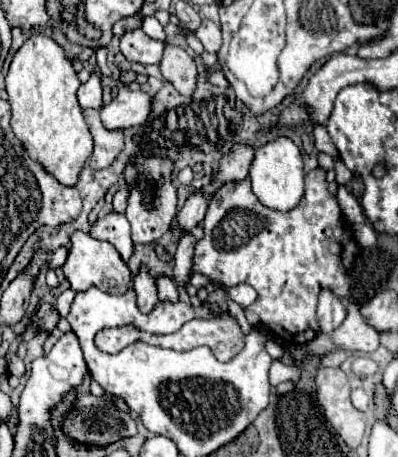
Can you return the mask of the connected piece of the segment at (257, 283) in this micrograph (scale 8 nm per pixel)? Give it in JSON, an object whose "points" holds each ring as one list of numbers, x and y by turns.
{"points":[[311,170,305,174,305,194,297,208,291,212,277,212,263,206,251,190,249,180,227,182,217,190,213,202,209,202,211,222,205,220,205,236,195,246,193,256,193,274,203,274,211,282,219,282,225,288,231,288,239,282,245,282,257,290,257,302,245,310,245,316,251,324,265,324,271,332,283,338,289,344,303,346,313,340,319,332,317,326,317,296,321,288,331,288,339,298,345,298,349,292,349,276,347,270,353,268,353,260,359,252,357,242,353,242,349,228,339,228,341,210,335,196,329,194,325,182,325,170]]}

